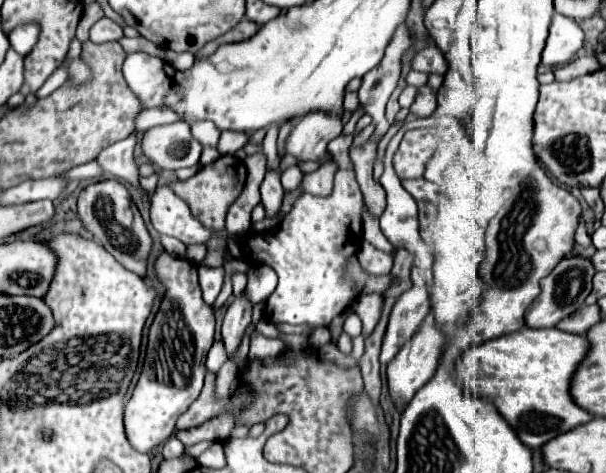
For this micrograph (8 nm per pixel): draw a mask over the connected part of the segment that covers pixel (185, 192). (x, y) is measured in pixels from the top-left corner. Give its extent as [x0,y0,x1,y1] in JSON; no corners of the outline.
[169,155,247,231]

